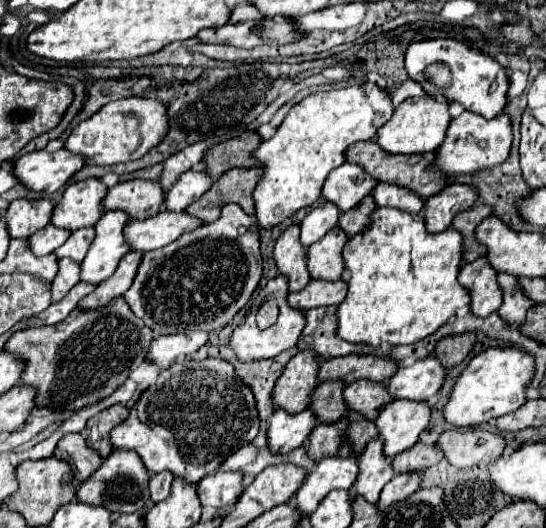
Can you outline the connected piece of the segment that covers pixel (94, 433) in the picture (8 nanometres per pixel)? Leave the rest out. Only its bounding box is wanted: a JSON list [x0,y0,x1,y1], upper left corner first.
[86,405,128,459]

